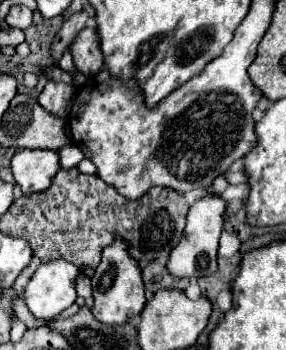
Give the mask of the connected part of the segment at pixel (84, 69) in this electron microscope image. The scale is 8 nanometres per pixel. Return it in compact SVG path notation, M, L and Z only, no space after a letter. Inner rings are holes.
M95 26L83 28L79 36L71 44L71 54L75 68L85 76L95 76L103 68L103 54L101 54L101 40Z

